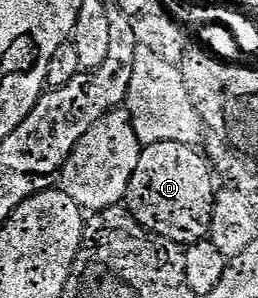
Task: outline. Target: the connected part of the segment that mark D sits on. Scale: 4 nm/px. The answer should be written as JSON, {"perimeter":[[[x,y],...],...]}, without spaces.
{"perimeter":[[[178,141],[158,142],[154,145],[143,145],[140,149],[138,166],[130,178],[126,207],[132,216],[143,228],[148,228],[167,240],[187,246],[197,244],[200,240],[209,239],[212,231],[212,210],[216,207],[218,188],[212,185],[214,169],[207,156],[201,154],[190,144]]]}

